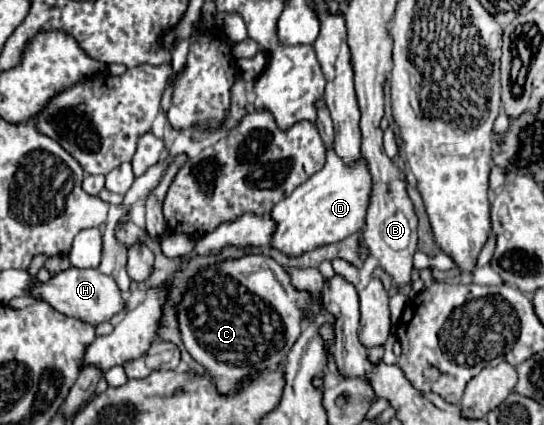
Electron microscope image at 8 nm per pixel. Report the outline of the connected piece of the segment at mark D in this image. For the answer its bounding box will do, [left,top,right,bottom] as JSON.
[269,149,371,257]

